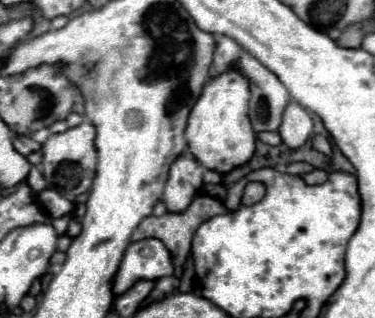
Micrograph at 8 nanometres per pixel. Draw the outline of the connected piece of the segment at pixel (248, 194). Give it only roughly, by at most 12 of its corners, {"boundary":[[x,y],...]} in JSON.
{"boundary":[[253,183],[245,189],[243,203],[253,205],[265,195],[265,187]]}

